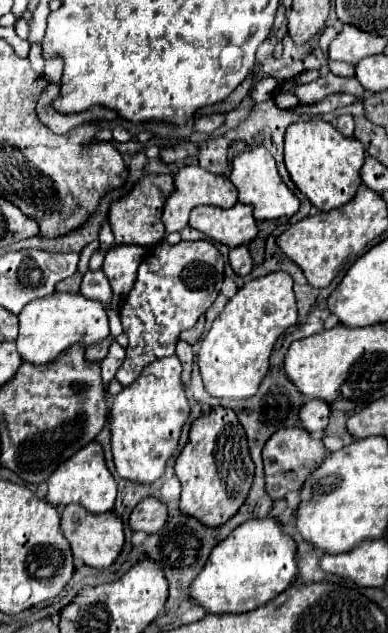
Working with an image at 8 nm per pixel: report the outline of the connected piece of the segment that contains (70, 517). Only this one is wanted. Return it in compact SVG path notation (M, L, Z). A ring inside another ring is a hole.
M67 504L61 514L61 532L69 540L73 556L79 564L87 564L93 568L107 568L119 556L125 536L123 536L123 522L115 512L105 514L91 514L81 508L81 504Z

